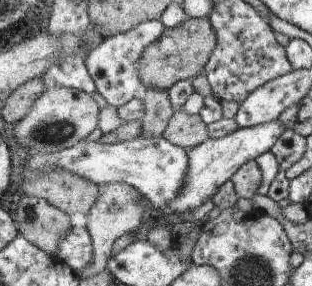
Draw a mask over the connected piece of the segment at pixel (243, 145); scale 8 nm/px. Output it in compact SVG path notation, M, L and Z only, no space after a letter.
M270 121L253 127L239 128L237 131L234 131L234 133L226 137L220 137L220 139L208 138L207 141L190 149L188 151L189 173L185 187L181 189L181 193L168 204L164 210L161 212L154 212L156 214L156 225L161 221L159 218L161 213L178 213L178 215L182 215L182 213L188 213L188 211L198 209L198 207L204 205L209 199L213 199L213 196L220 190L220 187L222 187L226 181L231 180L232 175L236 173L242 165L245 165L248 161L256 160L257 157L264 153L270 152L284 131L286 131L286 126L281 121Z

